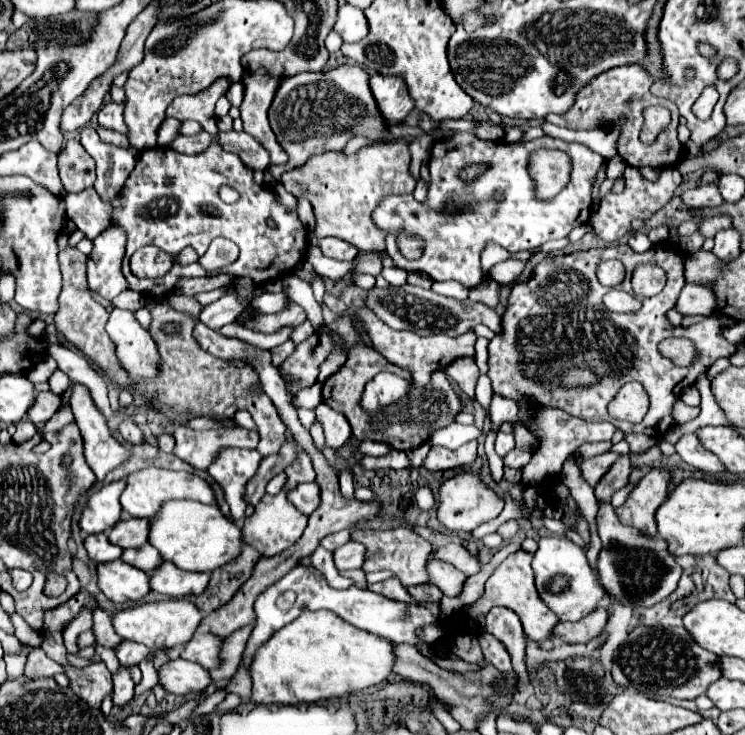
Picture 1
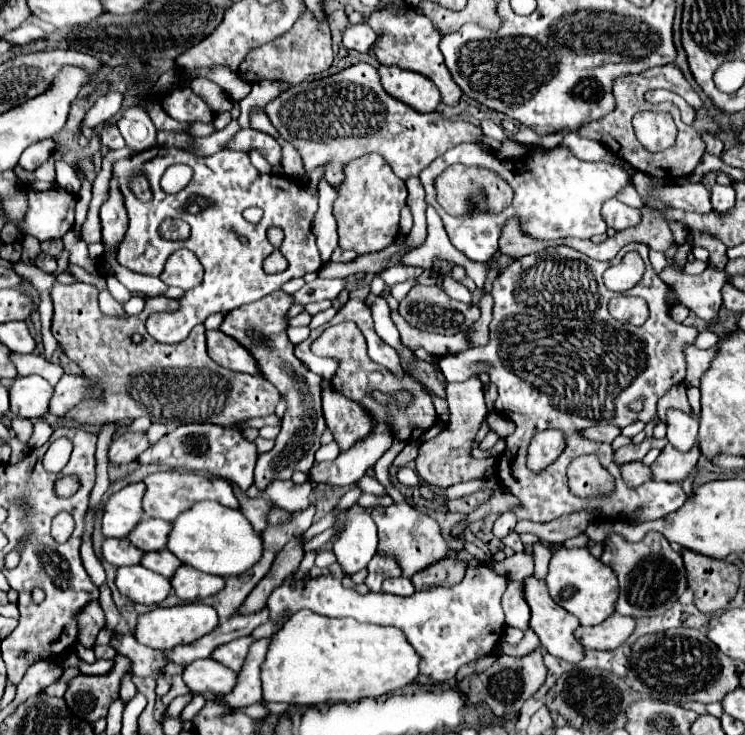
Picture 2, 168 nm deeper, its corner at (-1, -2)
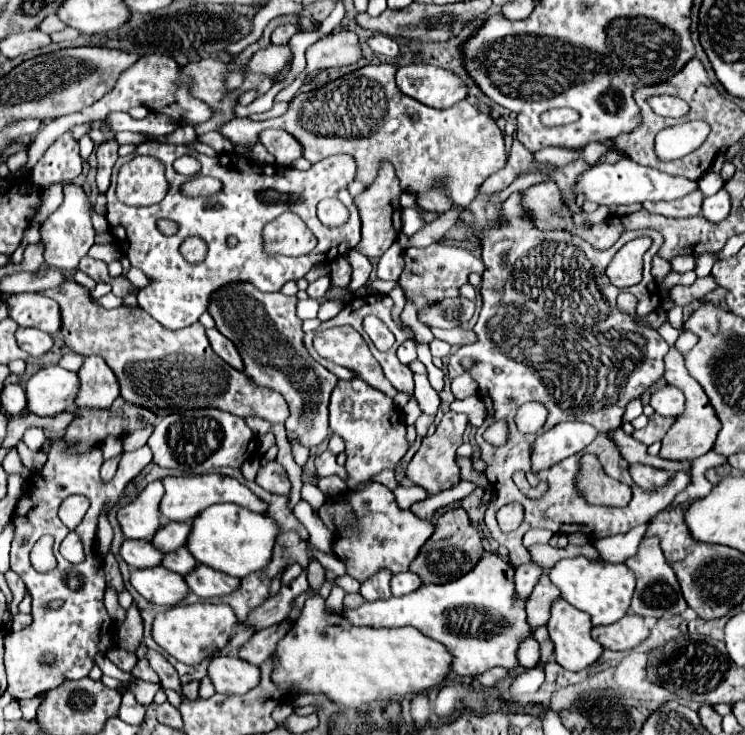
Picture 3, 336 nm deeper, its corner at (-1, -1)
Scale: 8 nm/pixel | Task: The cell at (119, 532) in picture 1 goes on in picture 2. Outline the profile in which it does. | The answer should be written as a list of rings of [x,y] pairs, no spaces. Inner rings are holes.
[[[143,518],[139,522],[139,526],[135,526],[135,530],[129,532],[127,540],[133,546],[137,546],[139,550],[143,550],[143,552],[161,550],[167,544],[167,530],[171,530],[171,524],[169,522]]]

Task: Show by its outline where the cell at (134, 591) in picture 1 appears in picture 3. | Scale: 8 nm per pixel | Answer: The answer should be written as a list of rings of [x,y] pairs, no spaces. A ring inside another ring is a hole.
[[[165,567],[135,569],[131,573],[131,585],[151,603],[173,607],[189,595],[189,585],[183,575]]]

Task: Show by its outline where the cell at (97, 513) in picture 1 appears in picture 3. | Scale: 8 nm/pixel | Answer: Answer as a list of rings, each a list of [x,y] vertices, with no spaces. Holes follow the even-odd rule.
[[[161,481],[149,483],[133,503],[119,509],[117,519],[121,523],[125,537],[151,539],[163,527],[161,511],[159,511],[163,493],[165,489]]]

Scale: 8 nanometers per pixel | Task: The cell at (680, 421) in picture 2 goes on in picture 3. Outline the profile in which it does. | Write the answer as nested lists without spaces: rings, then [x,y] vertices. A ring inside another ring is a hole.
[[[665,383],[661,385],[653,395],[651,395],[651,407],[661,413],[661,415],[667,415],[667,417],[679,417],[685,409],[685,397],[681,393],[681,389],[677,389],[675,385],[671,383]]]

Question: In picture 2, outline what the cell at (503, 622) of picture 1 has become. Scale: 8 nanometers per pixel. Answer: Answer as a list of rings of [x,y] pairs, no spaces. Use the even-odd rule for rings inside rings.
[[[511,582],[509,588],[503,594],[503,610],[505,610],[505,624],[511,628],[527,630],[529,628],[529,610],[527,602],[523,602],[523,592],[521,592],[521,582]]]

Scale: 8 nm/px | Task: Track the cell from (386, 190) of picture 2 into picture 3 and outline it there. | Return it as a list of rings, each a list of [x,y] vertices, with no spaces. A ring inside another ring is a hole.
[[[383,163],[375,183],[371,183],[365,193],[355,197],[355,203],[359,207],[359,215],[361,215],[361,223],[363,223],[361,243],[355,247],[359,253],[363,253],[367,257],[381,257],[391,247],[391,243],[395,243],[395,239],[397,239],[397,235],[401,231],[399,195],[401,195],[399,179],[395,177],[395,171],[391,169],[391,165]],[[391,203],[393,203],[393,209],[391,209]]]

